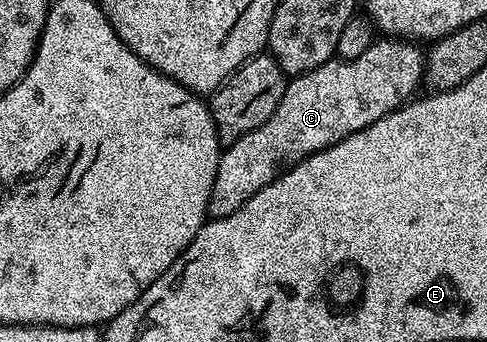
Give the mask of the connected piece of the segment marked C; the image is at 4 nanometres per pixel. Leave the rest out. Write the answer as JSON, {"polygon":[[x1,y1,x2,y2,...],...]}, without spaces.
{"polygon":[[376,39,370,47,366,47,366,51,362,51,362,55,333,59,305,73,295,74,285,84,284,94,274,115,270,115,270,119,262,123,262,127,254,127,254,131,242,135,242,139,221,152,218,175,210,191,208,217,225,217,238,211,238,207,242,207,246,199,262,191,262,187,269,185,283,170,292,168,303,157,322,151,352,133,370,127,370,123,400,108,413,96,414,89,421,88,425,68,426,53,419,44,408,39]]}

